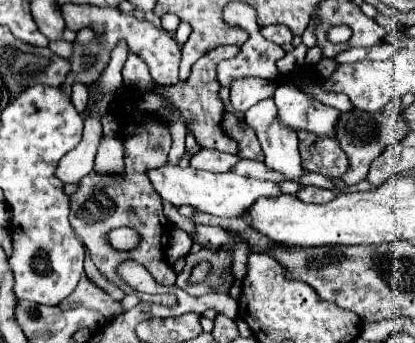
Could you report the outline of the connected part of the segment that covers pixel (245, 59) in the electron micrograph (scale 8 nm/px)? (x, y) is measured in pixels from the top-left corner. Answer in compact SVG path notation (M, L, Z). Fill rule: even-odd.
M259 27L247 29L249 39L241 45L241 51L233 59L217 63L217 79L221 86L229 87L237 77L261 77L267 81L285 81L285 75L277 69L275 61L285 55L281 45L261 37Z

